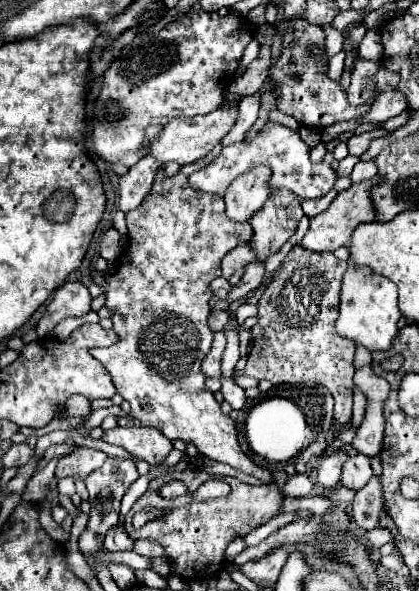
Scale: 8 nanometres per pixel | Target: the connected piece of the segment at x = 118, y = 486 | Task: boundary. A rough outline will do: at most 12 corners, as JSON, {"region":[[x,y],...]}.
{"region":[[108,457],[86,477],[90,521],[80,551],[92,555],[118,525],[120,499],[138,479],[132,459]]}

